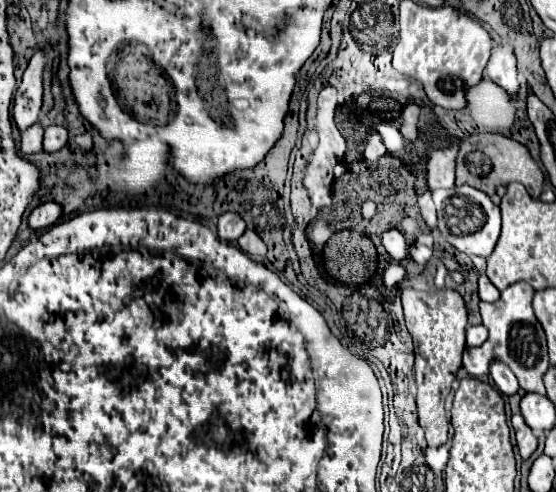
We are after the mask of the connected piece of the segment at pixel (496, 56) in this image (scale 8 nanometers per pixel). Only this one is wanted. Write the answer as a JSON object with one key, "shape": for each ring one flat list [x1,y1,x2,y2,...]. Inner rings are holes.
{"shape":[[499,45,493,49,491,59,485,69,487,77,497,83,511,99,517,99,519,95,519,79,517,79,517,67,515,67,515,55,509,45]]}

